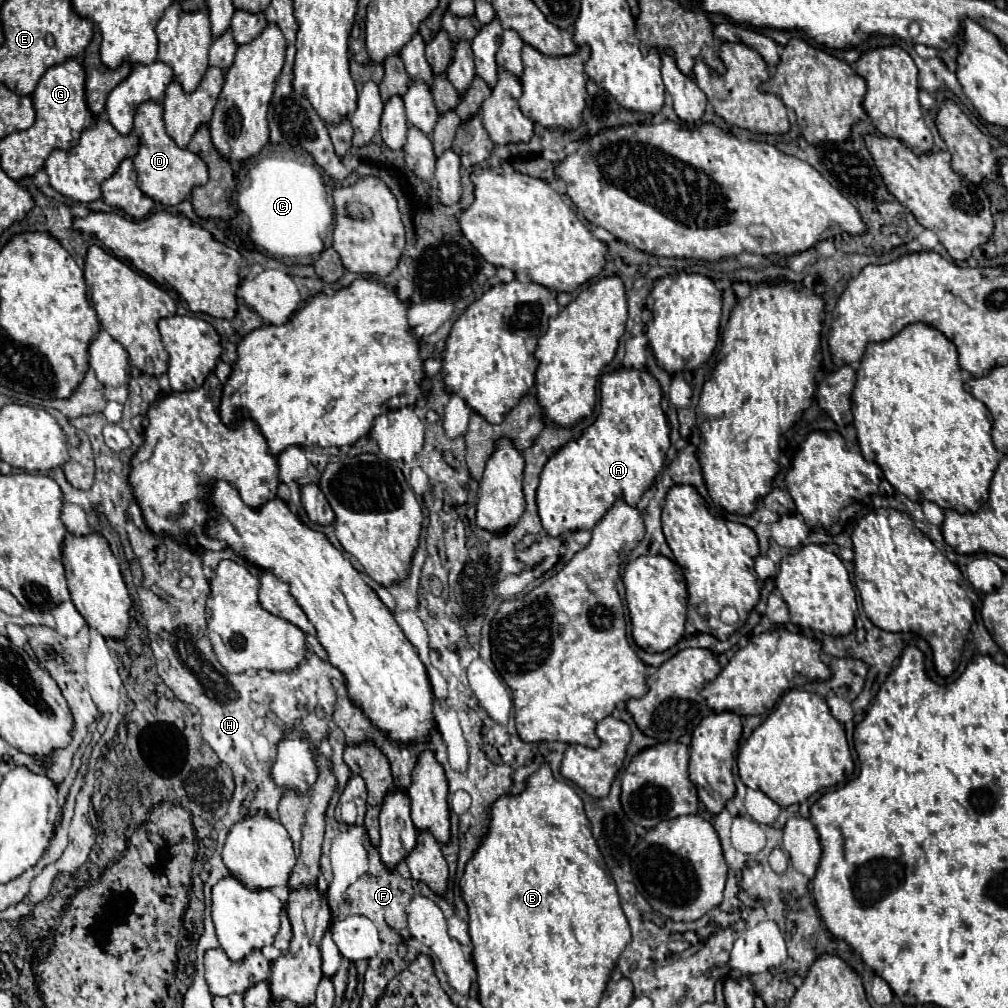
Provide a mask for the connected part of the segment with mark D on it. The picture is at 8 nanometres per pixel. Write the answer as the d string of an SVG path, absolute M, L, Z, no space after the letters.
M146 100L138 106L136 116L134 116L134 132L140 138L140 150L134 156L134 166L138 172L140 190L146 196L166 206L174 206L190 194L192 186L206 184L208 180L206 162L200 156L194 156L194 152L186 148L178 148L174 140L170 140L166 126L164 126L164 108L160 102Z

